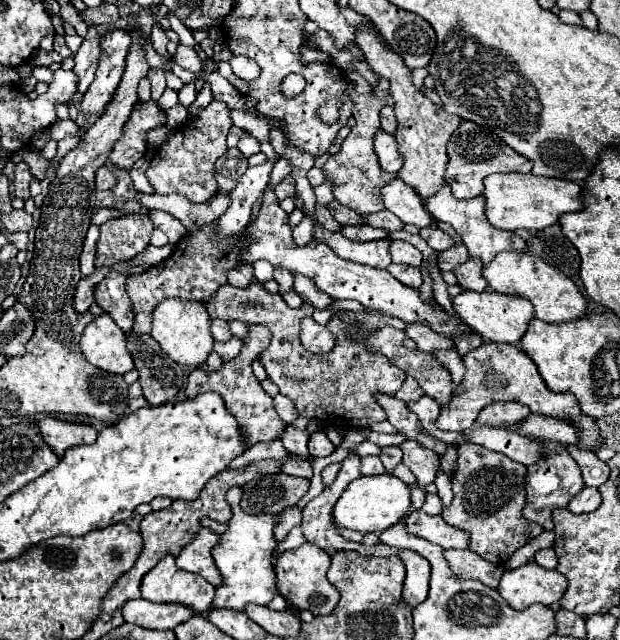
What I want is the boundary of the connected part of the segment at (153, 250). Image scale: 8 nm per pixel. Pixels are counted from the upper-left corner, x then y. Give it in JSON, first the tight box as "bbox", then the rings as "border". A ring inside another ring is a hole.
{"bbox":[132,245,174,267],"border":[[[148,245],[148,247],[146,247],[142,253],[138,253],[132,261],[134,261],[134,265],[150,265],[150,267],[154,267],[154,263],[166,261],[166,259],[172,255],[172,251],[174,251],[174,247],[170,247],[170,245],[164,245],[164,247]]]}

